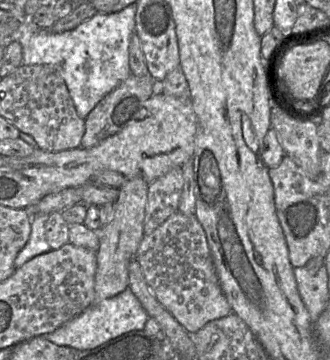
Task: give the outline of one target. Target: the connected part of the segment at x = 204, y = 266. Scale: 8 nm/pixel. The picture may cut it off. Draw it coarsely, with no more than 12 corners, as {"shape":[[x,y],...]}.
{"shape":[[176,211],[136,258],[190,335],[233,312],[206,233]]}

